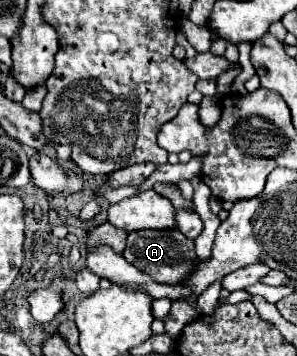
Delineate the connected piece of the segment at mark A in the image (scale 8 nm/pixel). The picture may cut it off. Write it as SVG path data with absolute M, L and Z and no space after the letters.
M179 228L167 230L139 230L131 232L127 238L127 246L123 258L133 264L139 272L151 276L159 284L183 286L187 278L191 278L199 266L199 258L195 254L195 240L187 238Z

